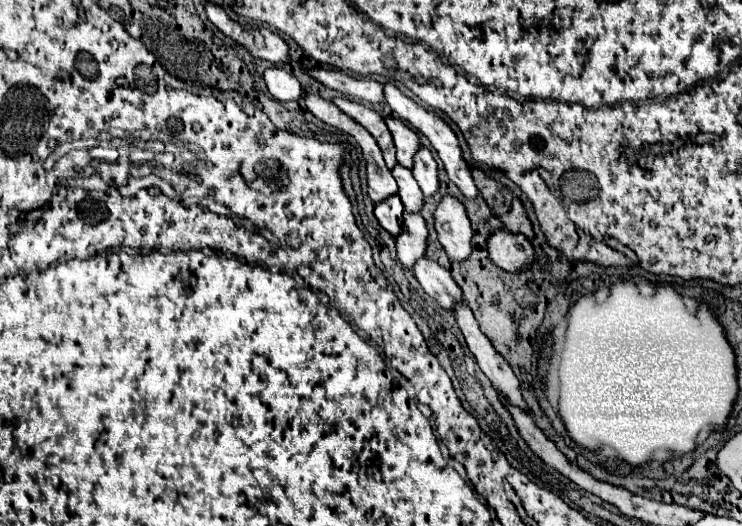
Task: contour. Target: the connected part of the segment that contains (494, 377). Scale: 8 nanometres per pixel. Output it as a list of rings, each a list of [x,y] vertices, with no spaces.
[[[456,302],[452,306],[452,312],[454,312],[454,318],[456,318],[456,322],[458,322],[458,326],[466,338],[470,352],[474,354],[474,358],[478,360],[478,366],[490,378],[494,388],[498,392],[504,392],[504,396],[508,396],[508,400],[512,400],[512,404],[520,404],[520,408],[528,410],[528,406],[520,394],[518,378],[514,376],[510,364],[492,348],[490,340],[480,332],[476,318],[474,318],[472,310],[468,308],[468,304]]]

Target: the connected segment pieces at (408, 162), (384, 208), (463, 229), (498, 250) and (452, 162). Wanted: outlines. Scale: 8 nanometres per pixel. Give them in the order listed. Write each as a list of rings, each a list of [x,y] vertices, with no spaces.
[[[384,116],[384,122],[388,130],[392,132],[394,146],[396,146],[396,160],[404,164],[406,168],[412,168],[412,156],[416,154],[416,148],[420,146],[420,140],[414,130],[410,130],[402,120],[396,120],[392,116]]]
[[[396,194],[374,204],[376,220],[392,236],[396,236],[396,232],[400,232],[400,228],[402,228],[402,210],[404,210],[404,206],[400,204],[400,198]]]
[[[446,194],[434,210],[434,230],[438,242],[450,256],[450,260],[462,262],[472,252],[472,228],[466,214],[466,206],[456,196]]]
[[[494,230],[486,240],[488,258],[506,272],[522,272],[530,268],[534,260],[534,248],[522,234],[508,230]]]
[[[384,84],[384,98],[386,98],[386,104],[388,104],[402,120],[410,122],[418,132],[422,132],[422,134],[430,140],[430,144],[432,144],[434,150],[438,152],[440,160],[444,162],[450,180],[460,188],[460,192],[462,192],[466,198],[476,198],[476,196],[478,196],[478,190],[476,190],[474,180],[472,180],[472,176],[470,176],[470,168],[468,168],[468,164],[466,164],[464,158],[462,158],[462,150],[460,150],[460,144],[458,144],[458,138],[456,138],[454,130],[452,130],[436,112],[426,110],[424,106],[416,104],[416,102],[410,100],[408,96],[404,96],[394,84]]]

